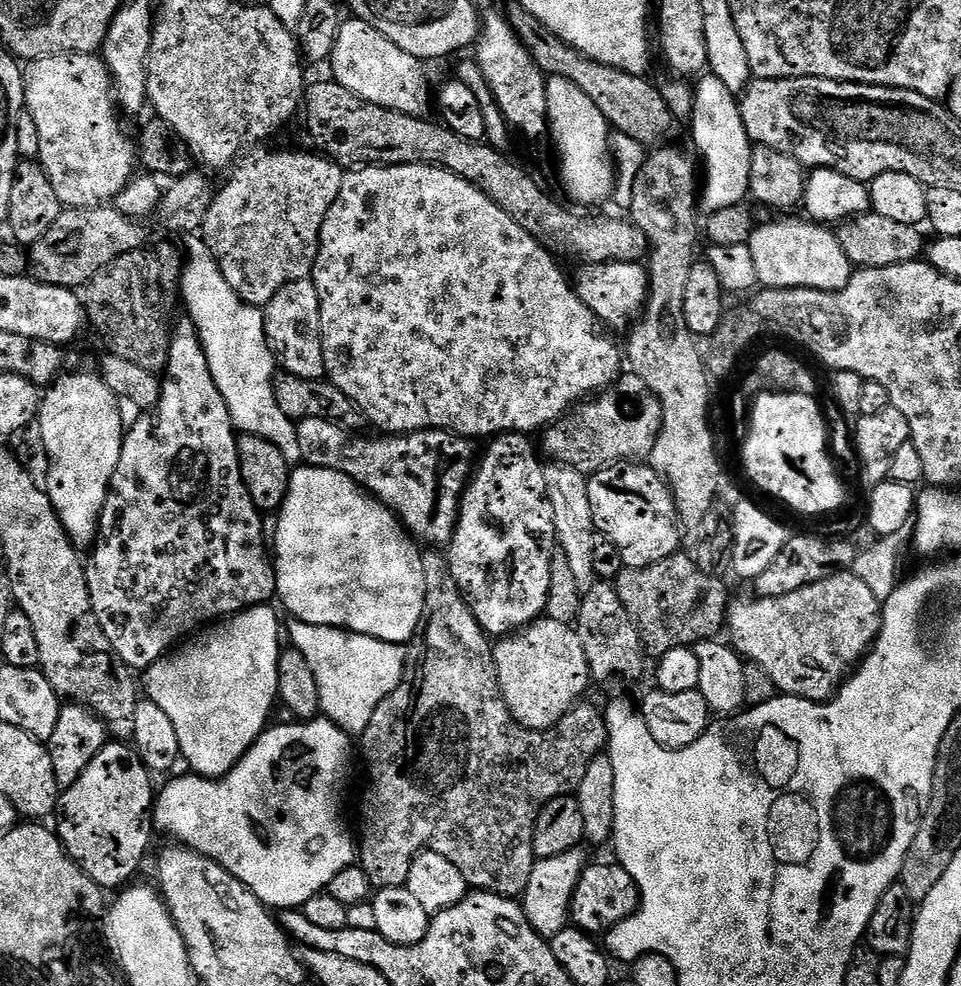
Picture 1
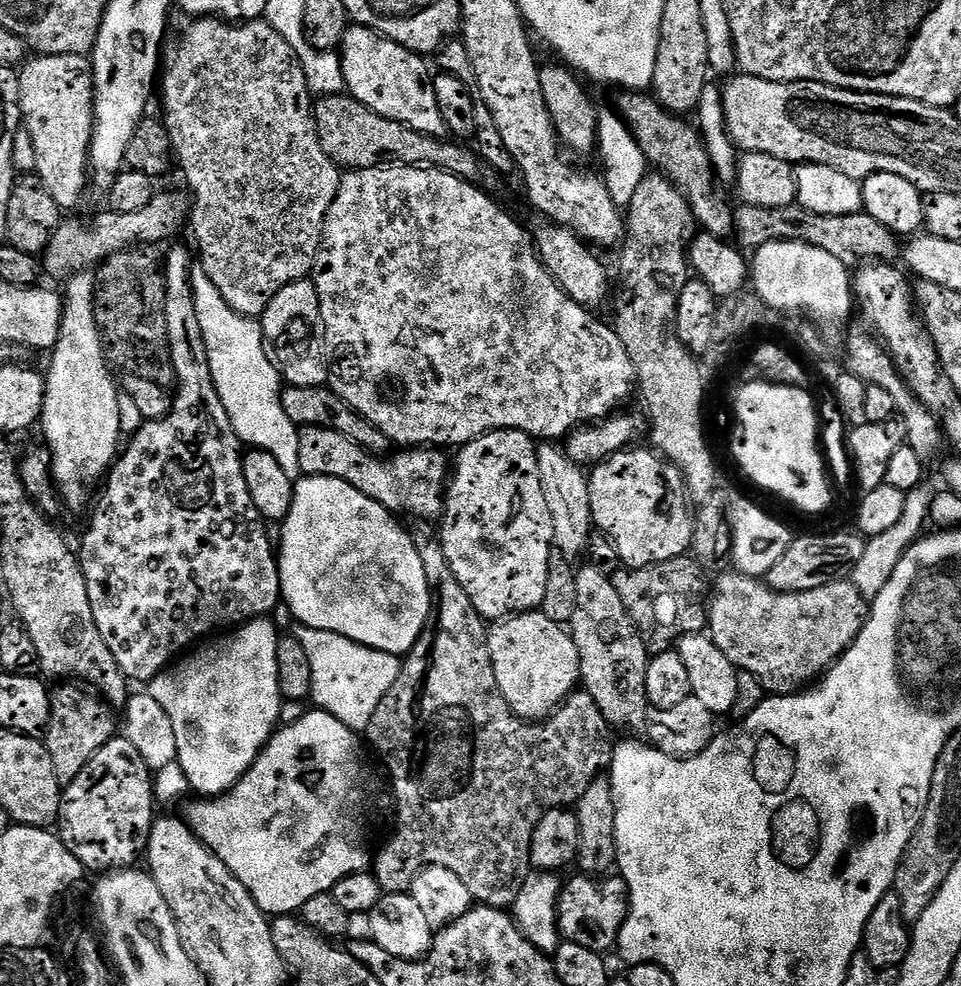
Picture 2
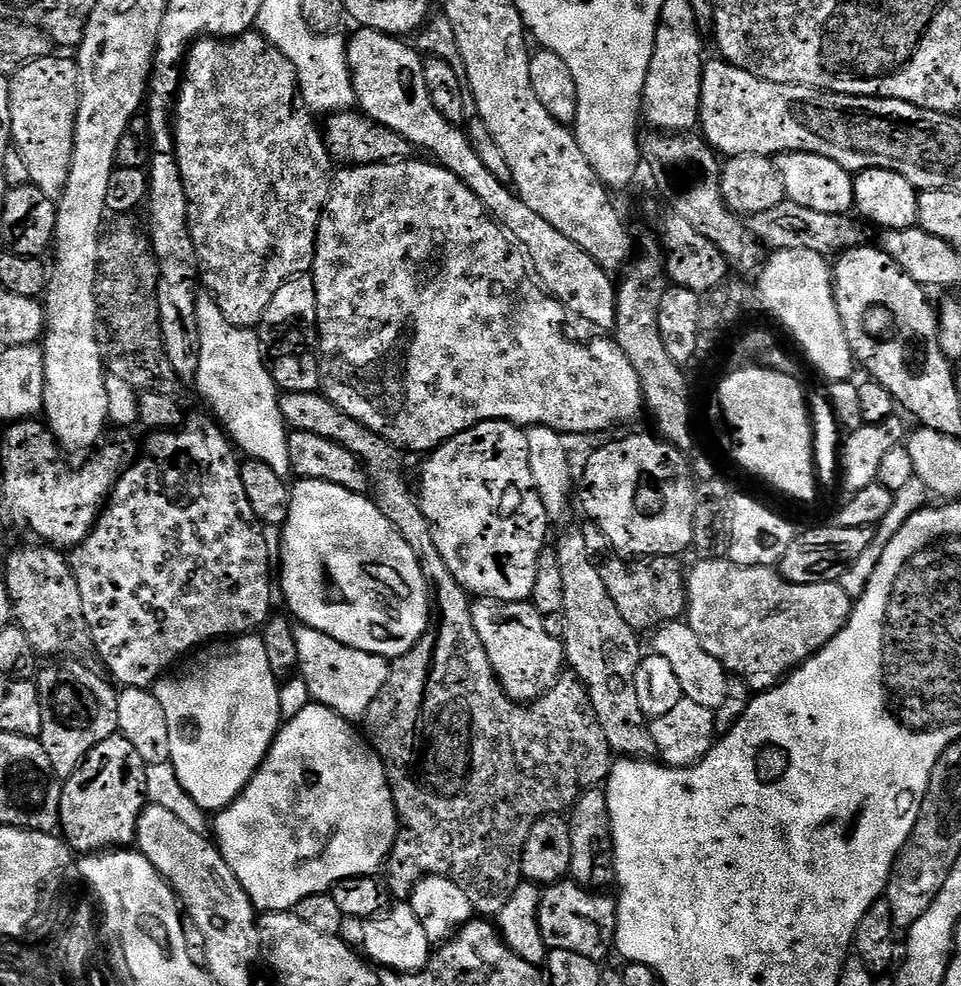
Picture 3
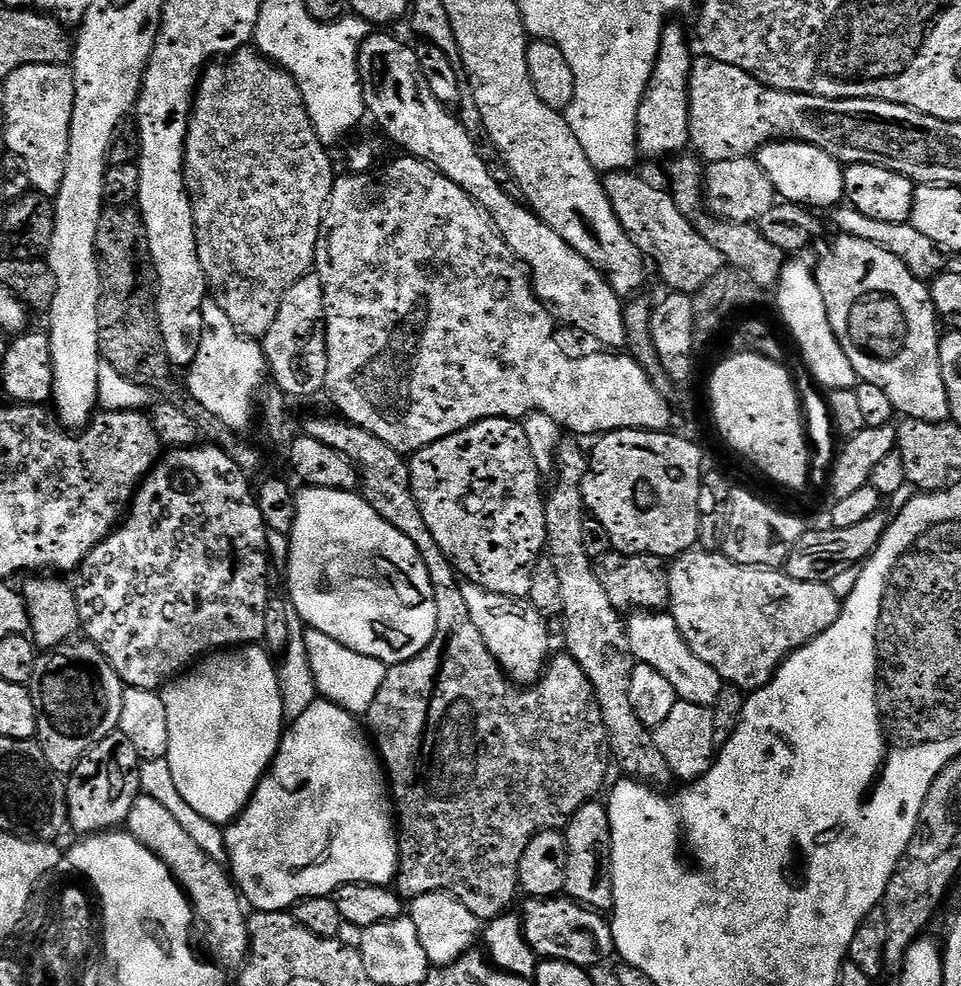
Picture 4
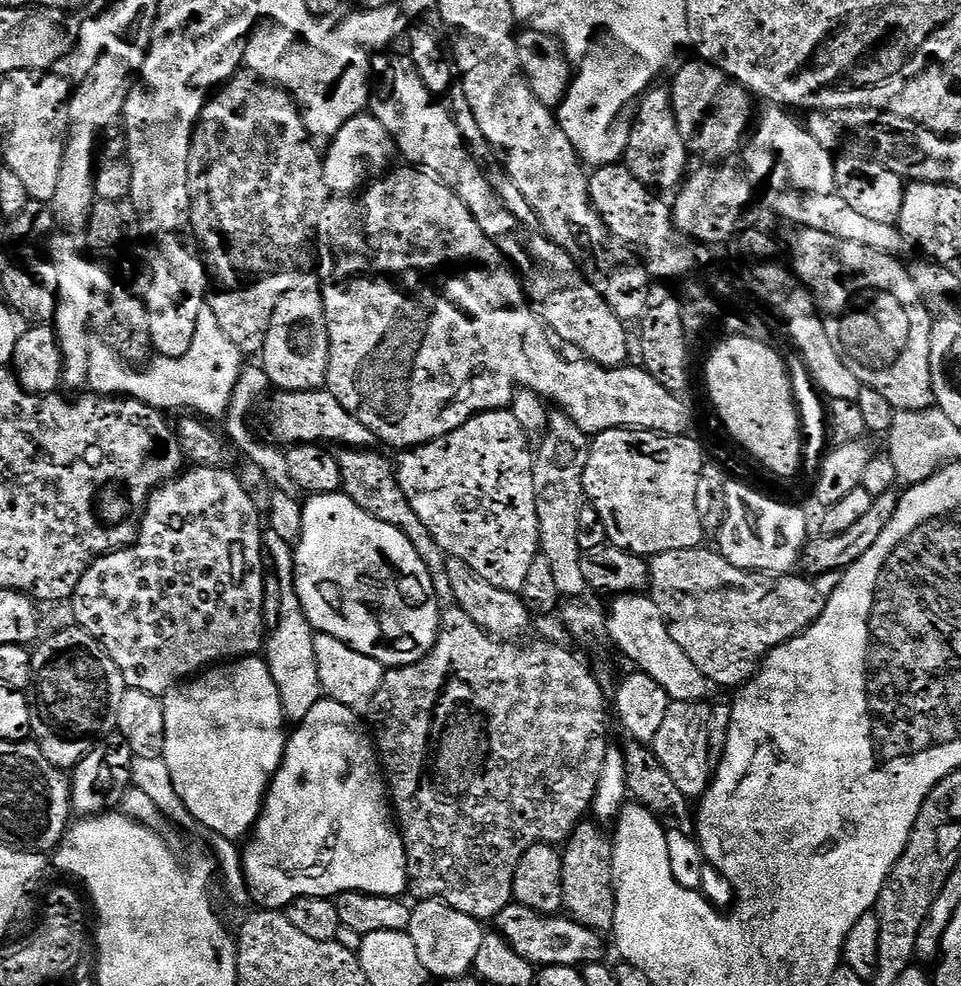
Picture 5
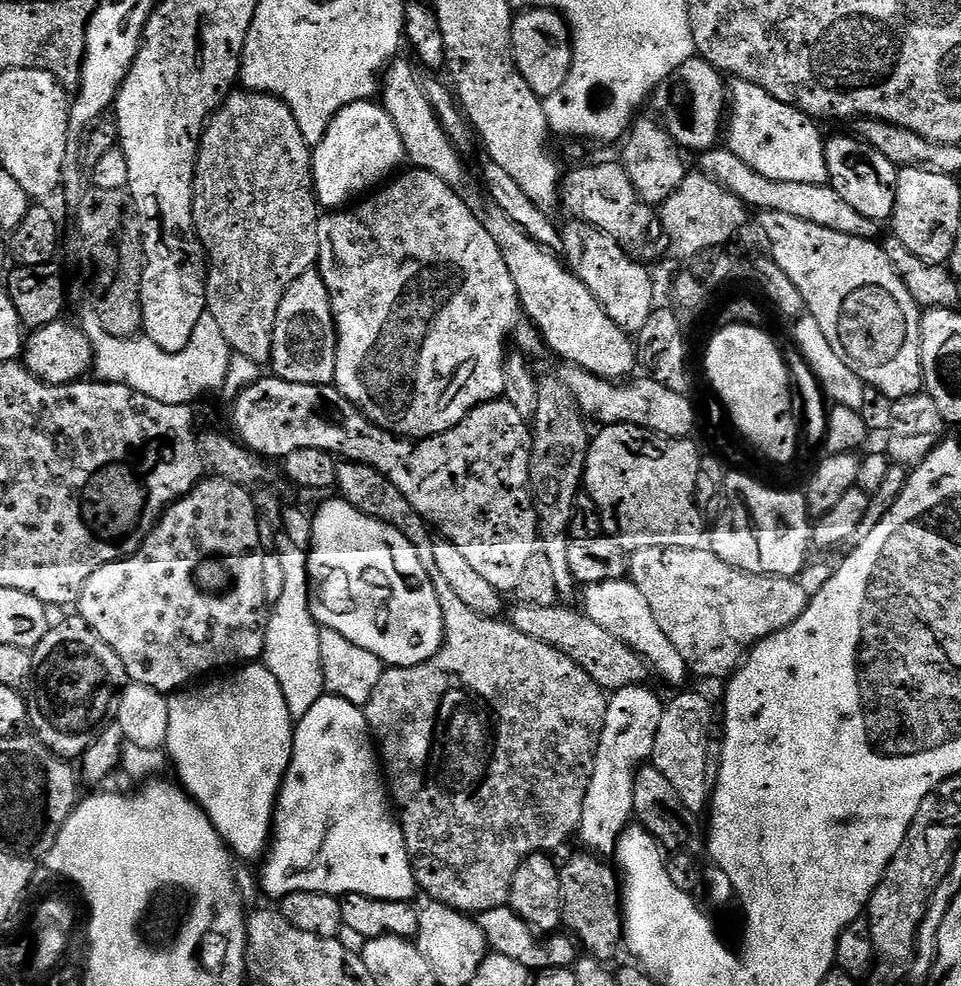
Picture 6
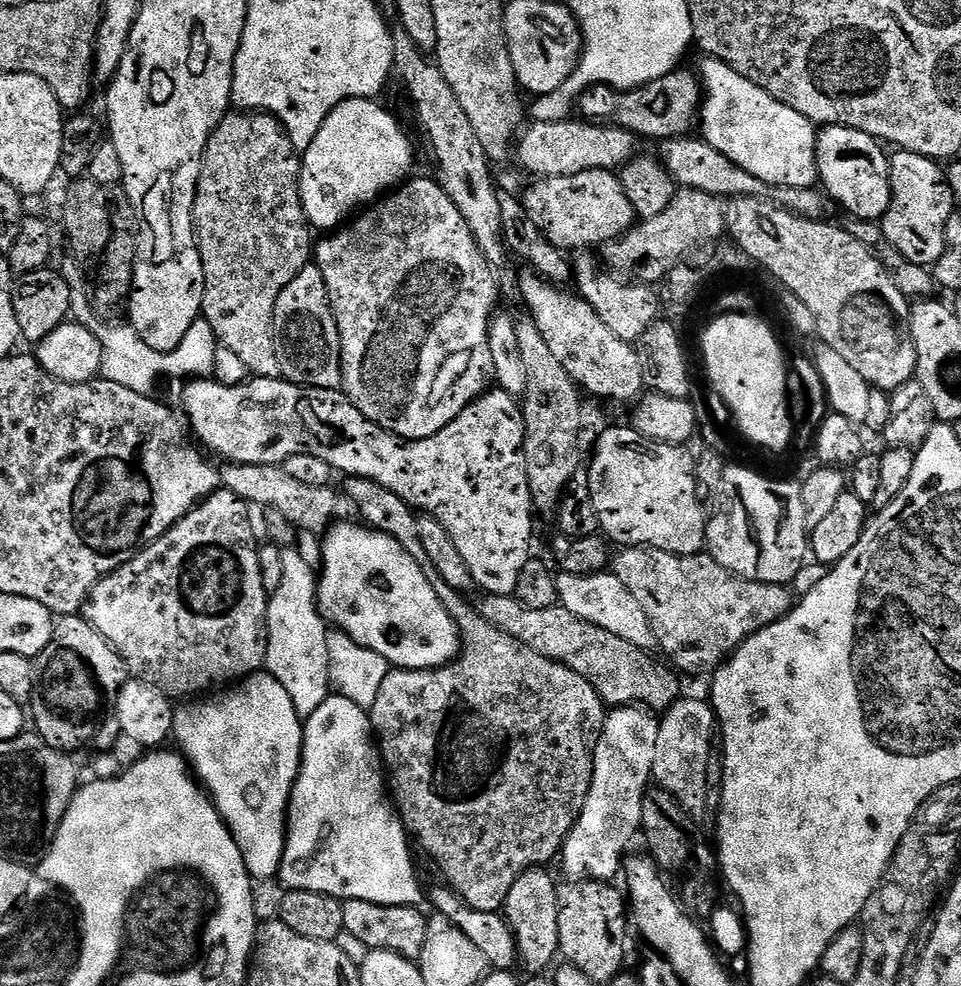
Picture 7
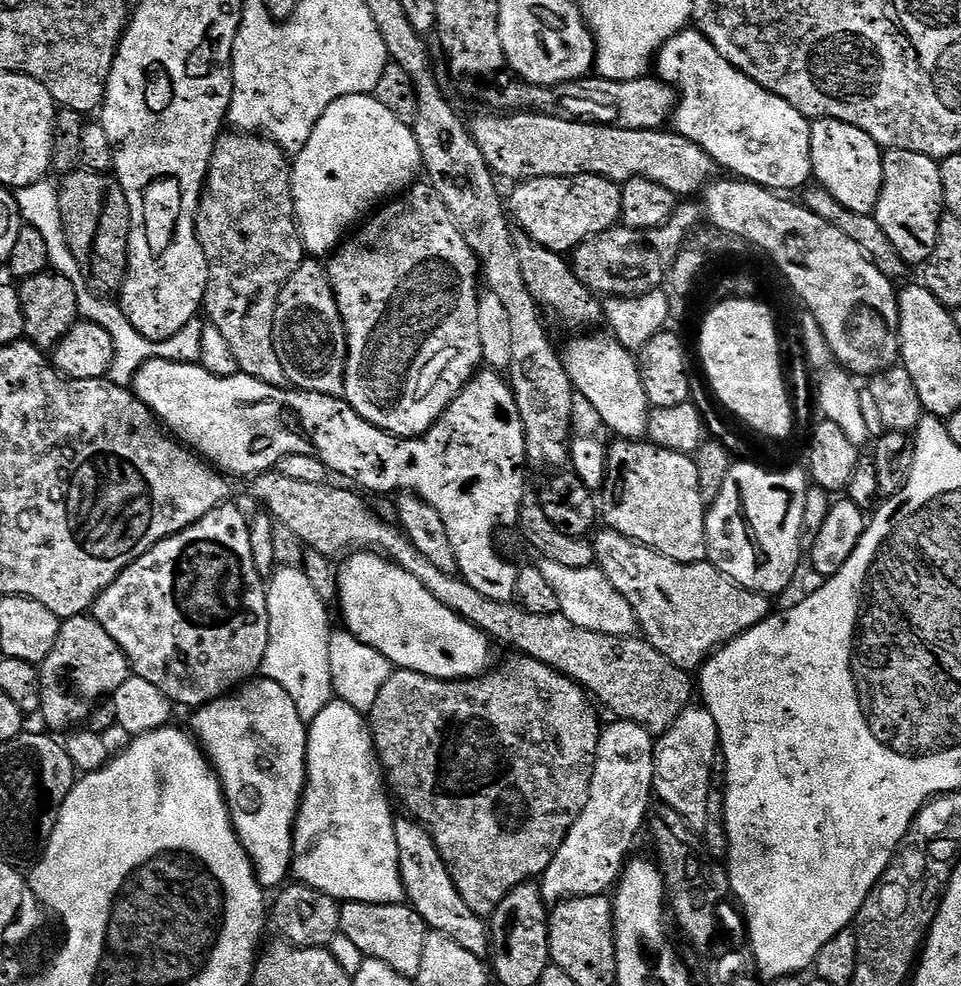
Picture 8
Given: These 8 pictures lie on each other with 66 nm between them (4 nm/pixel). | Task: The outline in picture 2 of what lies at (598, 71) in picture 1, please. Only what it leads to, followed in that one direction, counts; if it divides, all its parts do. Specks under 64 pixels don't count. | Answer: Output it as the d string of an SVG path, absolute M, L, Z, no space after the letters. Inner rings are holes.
M624 90L619 94L621 96L616 100L615 111L632 132L645 161L680 189L680 193L687 198L688 205L692 207L692 217L701 229L713 232L721 238L727 237L732 232L733 209L728 208L723 194L716 189L716 171L711 164L701 133L684 121L687 119L665 110L655 95L645 94L640 90Z

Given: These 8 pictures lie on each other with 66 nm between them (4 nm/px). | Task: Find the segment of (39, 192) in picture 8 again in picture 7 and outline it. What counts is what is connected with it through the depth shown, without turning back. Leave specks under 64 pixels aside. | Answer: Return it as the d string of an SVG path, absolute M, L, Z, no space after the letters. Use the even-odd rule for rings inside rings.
M80 294L72 297L71 315L74 317L75 323L86 326L86 330L90 330L90 334L94 334L98 338L98 342L102 342L100 376L110 382L118 382L118 386L126 386L135 392L148 394L153 391L151 388L163 376L208 378L213 375L218 341L208 320L203 318L196 320L194 326L190 326L190 330L186 330L186 338L182 338L182 342L174 351L159 352L146 346L146 342L142 342L142 338L138 338L138 334L131 326L116 327L105 322L102 316L102 321L100 321L99 314L88 305L87 298Z

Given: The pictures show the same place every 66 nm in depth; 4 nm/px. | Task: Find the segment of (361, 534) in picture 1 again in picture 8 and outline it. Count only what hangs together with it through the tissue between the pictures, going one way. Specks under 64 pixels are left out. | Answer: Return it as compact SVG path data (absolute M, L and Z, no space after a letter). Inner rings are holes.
M356 550L344 562L338 568L343 627L374 646L397 669L439 680L471 680L489 669L493 663L489 637L456 616L454 610L442 606L414 574L408 574L379 552Z

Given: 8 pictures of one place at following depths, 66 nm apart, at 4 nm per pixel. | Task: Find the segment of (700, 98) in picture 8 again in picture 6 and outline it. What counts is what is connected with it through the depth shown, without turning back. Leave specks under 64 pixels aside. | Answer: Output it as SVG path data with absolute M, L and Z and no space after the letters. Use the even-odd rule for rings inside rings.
M733 79L730 84L730 111L726 116L726 147L746 166L758 170L766 178L774 178L778 182L806 182L807 184L827 184L825 137L820 137L816 129L817 121L804 112L798 111L786 102L778 102L766 90L754 86L745 80Z

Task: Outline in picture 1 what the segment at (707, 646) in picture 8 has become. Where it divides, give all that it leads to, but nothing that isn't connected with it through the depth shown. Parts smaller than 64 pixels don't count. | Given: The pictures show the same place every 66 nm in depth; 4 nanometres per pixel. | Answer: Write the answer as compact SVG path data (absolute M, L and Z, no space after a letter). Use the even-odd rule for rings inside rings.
M852 570L802 586L802 590L794 590L782 598L751 599L733 599L729 603L727 639L745 661L753 660L756 668L761 668L770 676L777 693L797 696L800 700L827 702L833 699L849 673L868 655L880 634L882 604Z

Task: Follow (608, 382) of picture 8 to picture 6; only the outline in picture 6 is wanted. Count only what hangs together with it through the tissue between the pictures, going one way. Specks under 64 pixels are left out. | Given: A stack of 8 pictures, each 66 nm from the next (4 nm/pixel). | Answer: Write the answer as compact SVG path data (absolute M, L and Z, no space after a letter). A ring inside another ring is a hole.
M485 204L484 212L479 213L482 226L486 226L486 234L494 238L498 250L502 250L502 258L518 290L520 306L546 348L561 356L568 366L581 368L603 380L620 382L631 377L628 375L638 368L633 337L608 317L598 298L586 290L555 251L531 240L497 204Z

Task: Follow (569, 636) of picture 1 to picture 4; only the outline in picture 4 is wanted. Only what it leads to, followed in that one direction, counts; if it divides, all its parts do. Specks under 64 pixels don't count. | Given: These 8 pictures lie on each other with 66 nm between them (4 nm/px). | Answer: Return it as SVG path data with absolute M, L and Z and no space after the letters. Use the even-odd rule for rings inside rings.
M467 582L460 584L462 598L466 602L466 610L470 610L470 618L474 626L478 626L478 634L482 634L482 642L486 642L486 650L494 654L500 663L500 669L508 675L509 680L518 686L531 686L544 675L544 669L550 663L553 651L552 640L548 637L549 621L526 598L507 596L497 592L487 592L482 586Z

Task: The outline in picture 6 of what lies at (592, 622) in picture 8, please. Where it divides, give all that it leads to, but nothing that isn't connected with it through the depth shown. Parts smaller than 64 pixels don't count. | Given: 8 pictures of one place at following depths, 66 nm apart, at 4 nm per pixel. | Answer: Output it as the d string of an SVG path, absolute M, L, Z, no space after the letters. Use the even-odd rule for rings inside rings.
M631 579L589 584L583 592L584 600L588 603L586 614L589 618L598 622L602 630L610 630L614 638L626 642L626 646L636 651L655 675L657 672L668 684L684 684L690 679L688 663L684 661L682 654L678 654L670 638L662 634L662 626L658 626L657 620L654 619L654 610L650 610L650 602L646 602L642 590L638 590L638 586L633 584Z

